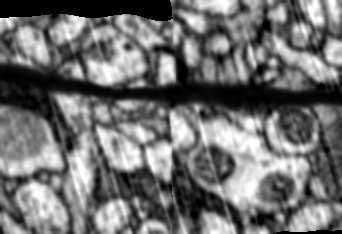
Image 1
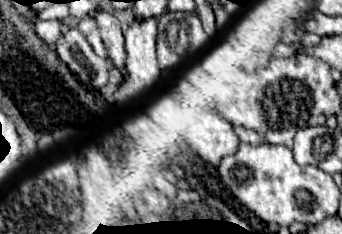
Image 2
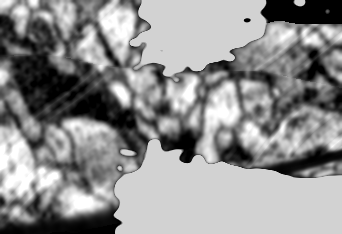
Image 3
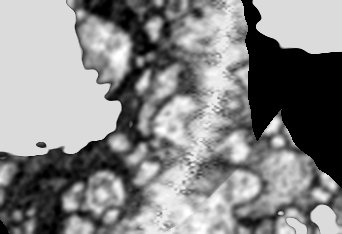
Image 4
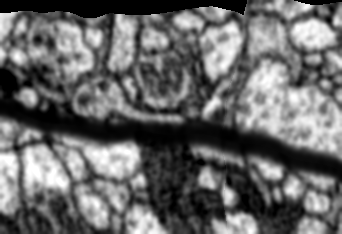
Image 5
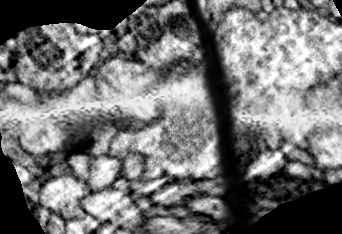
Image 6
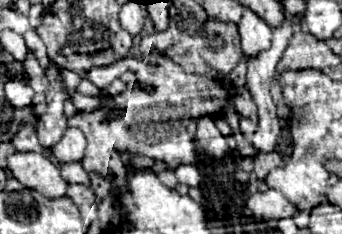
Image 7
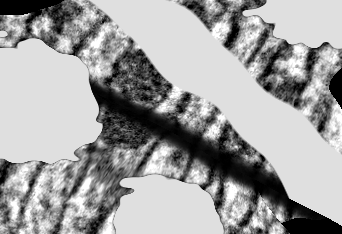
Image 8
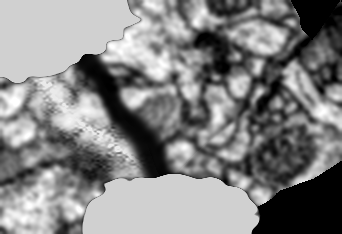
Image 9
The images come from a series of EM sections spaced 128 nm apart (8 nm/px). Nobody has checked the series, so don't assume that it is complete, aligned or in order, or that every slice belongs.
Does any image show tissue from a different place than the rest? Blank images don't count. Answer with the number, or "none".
8

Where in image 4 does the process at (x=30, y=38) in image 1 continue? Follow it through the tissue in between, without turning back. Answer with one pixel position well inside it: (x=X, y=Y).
(x=165, y=80)

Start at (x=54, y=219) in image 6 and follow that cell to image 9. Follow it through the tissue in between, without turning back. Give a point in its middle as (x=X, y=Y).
(x=270, y=7)

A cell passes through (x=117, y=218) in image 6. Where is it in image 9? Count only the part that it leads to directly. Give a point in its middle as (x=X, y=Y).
(x=257, y=36)

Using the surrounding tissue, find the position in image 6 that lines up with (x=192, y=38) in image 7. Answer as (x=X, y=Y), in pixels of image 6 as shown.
(x=161, y=42)

